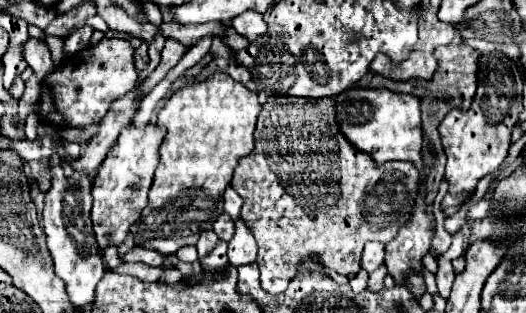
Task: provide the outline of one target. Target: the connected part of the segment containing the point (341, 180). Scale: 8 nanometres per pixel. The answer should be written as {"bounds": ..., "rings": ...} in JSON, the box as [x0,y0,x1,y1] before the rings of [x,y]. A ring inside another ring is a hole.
{"bounds":[231,96,419,296],"rings":[[[269,96],[269,100],[263,104],[263,110],[257,118],[257,130],[255,130],[255,148],[249,156],[241,158],[235,172],[231,186],[237,190],[237,194],[243,198],[243,210],[241,218],[251,230],[251,234],[257,240],[259,254],[257,254],[257,266],[261,270],[261,288],[273,296],[279,296],[285,292],[289,280],[295,276],[295,266],[303,260],[307,260],[311,254],[319,254],[321,260],[335,272],[339,274],[357,274],[361,270],[361,248],[369,240],[379,240],[379,242],[389,242],[393,236],[397,236],[399,228],[409,220],[409,212],[413,208],[413,200],[417,198],[417,184],[419,184],[419,170],[409,164],[409,178],[387,178],[387,170],[383,164],[375,164],[373,158],[365,152],[357,152],[345,136],[341,136],[339,124],[337,124],[337,114],[335,114],[335,100],[333,98],[299,98],[299,96]]]}

